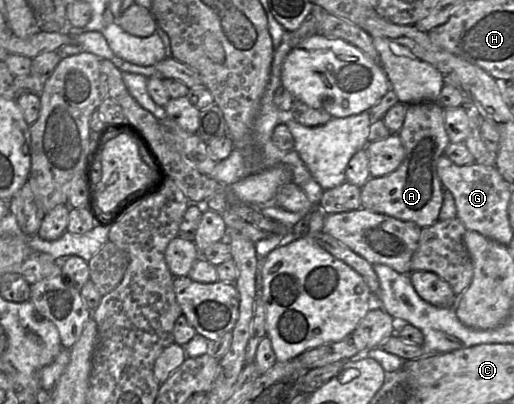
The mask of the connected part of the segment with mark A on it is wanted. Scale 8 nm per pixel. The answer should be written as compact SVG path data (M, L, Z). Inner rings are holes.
M436 102L408 105L398 136L405 151L401 165L386 176L369 178L360 189L361 208L426 228L439 221L443 204L445 189L437 173L437 163L450 144L445 130L444 109Z

